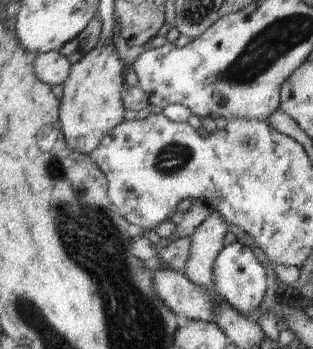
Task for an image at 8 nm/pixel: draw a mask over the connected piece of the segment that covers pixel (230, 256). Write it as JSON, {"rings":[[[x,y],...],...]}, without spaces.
{"rings":[[[234,241],[223,246],[213,262],[213,287],[225,298],[225,301],[244,318],[252,318],[253,311],[258,310],[266,288],[266,277],[261,264],[256,260],[248,247]]]}

